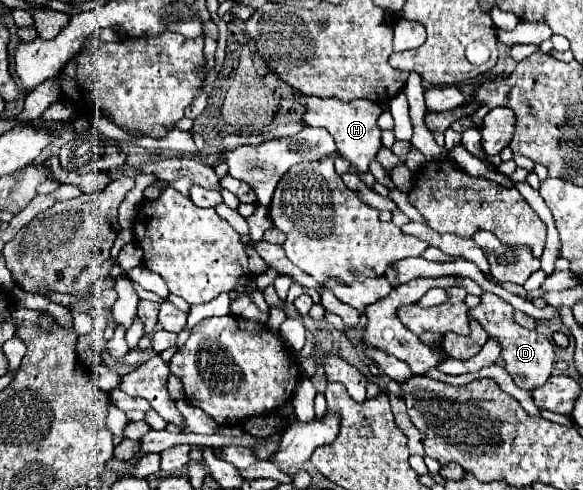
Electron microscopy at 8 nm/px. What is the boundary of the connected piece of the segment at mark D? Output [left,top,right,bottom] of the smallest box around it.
[469,292,555,390]

